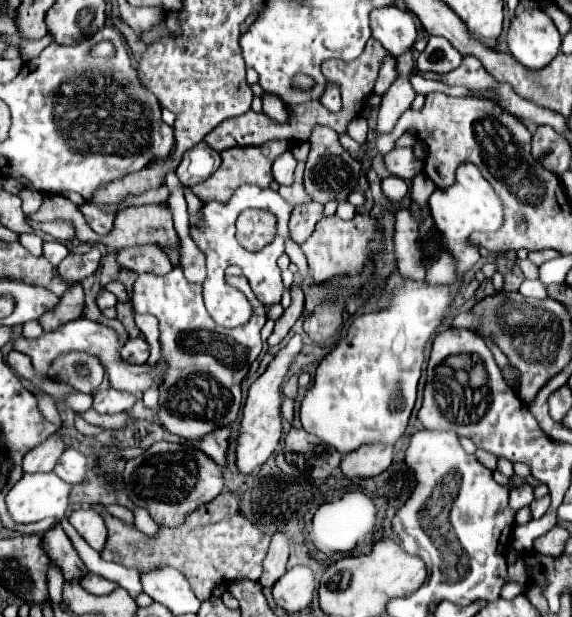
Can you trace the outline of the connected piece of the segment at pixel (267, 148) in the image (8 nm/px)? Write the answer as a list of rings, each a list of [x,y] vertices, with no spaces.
[[[271,141],[271,143],[265,143],[263,147],[233,147],[233,149],[225,149],[221,153],[221,167],[205,181],[205,183],[199,183],[199,185],[193,185],[193,193],[197,197],[231,197],[233,191],[243,185],[243,183],[255,183],[259,187],[269,187],[269,183],[273,181],[273,175],[271,175],[271,165],[273,161],[285,153],[289,149],[289,143],[283,143],[283,141]]]

